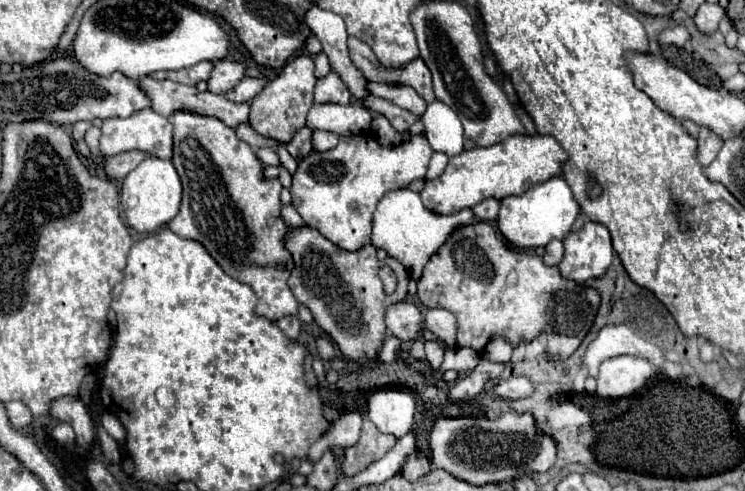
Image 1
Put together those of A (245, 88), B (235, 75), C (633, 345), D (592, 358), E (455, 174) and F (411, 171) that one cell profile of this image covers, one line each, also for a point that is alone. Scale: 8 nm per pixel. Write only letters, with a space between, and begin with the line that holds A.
A
B
C D
E
F

